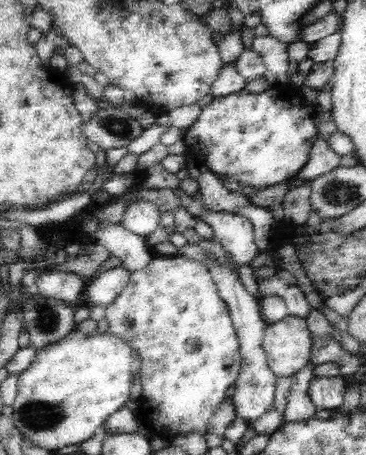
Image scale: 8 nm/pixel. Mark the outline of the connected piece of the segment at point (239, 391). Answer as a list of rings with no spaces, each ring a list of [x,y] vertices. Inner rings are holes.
[[[208,257],[206,267],[210,270],[211,276],[218,286],[220,297],[228,306],[230,317],[239,339],[241,368],[235,381],[235,393],[231,397],[236,417],[245,417],[248,420],[248,425],[252,426],[258,417],[262,417],[266,411],[270,411],[272,407],[275,407],[274,387],[276,387],[278,376],[269,367],[264,348],[262,347],[265,329],[269,323],[263,319],[259,304],[260,297],[254,297],[250,294],[240,282],[239,276],[234,275],[232,270],[221,259]]]

